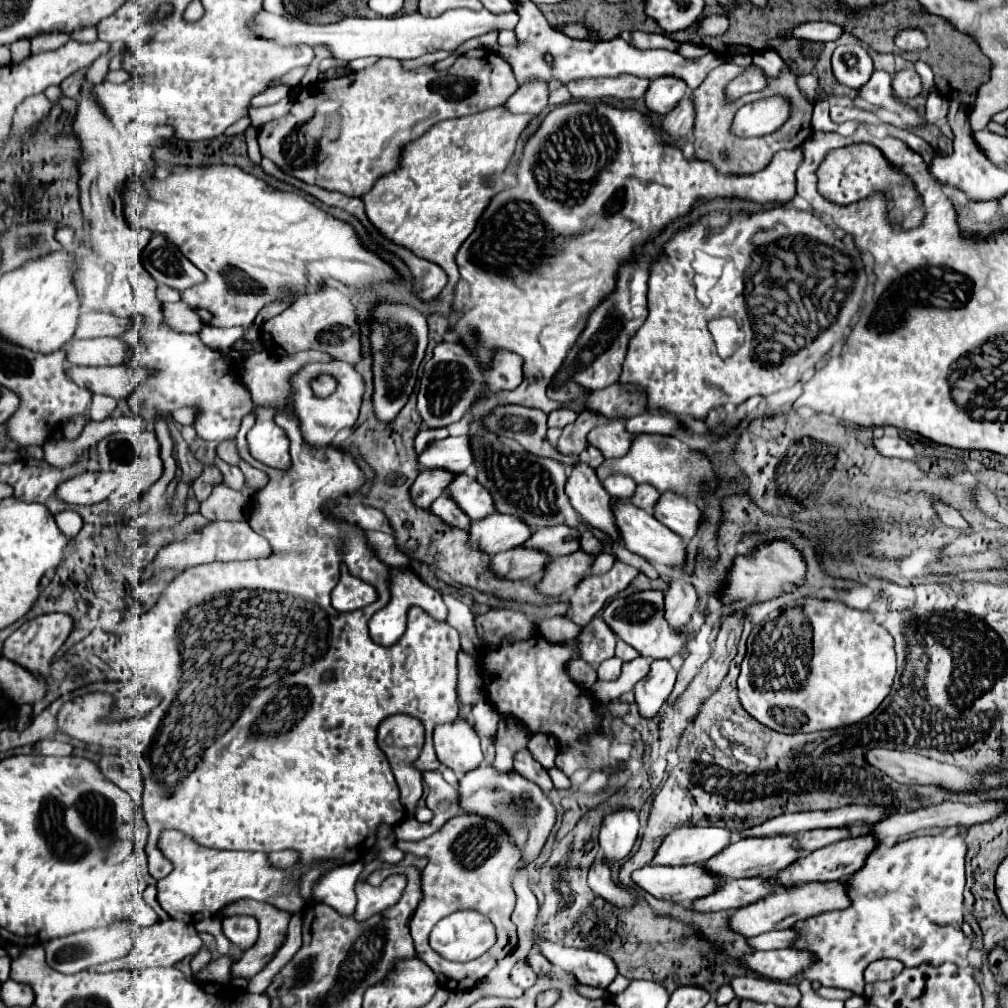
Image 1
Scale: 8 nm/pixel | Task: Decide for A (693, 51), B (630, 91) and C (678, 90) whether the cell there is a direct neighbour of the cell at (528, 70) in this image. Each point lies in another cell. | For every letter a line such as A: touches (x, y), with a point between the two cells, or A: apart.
A: touches (691, 58)
B: touches (615, 76)
C: touches (676, 78)

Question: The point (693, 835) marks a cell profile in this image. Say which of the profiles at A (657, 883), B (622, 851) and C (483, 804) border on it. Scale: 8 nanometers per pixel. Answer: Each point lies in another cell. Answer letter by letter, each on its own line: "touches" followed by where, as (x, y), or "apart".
A: touches (677, 865)
B: apart
C: apart

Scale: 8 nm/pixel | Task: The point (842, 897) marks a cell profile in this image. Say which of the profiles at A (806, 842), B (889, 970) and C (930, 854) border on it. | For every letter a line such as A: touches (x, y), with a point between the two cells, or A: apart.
A: apart
B: apart
C: touches (831, 910)

